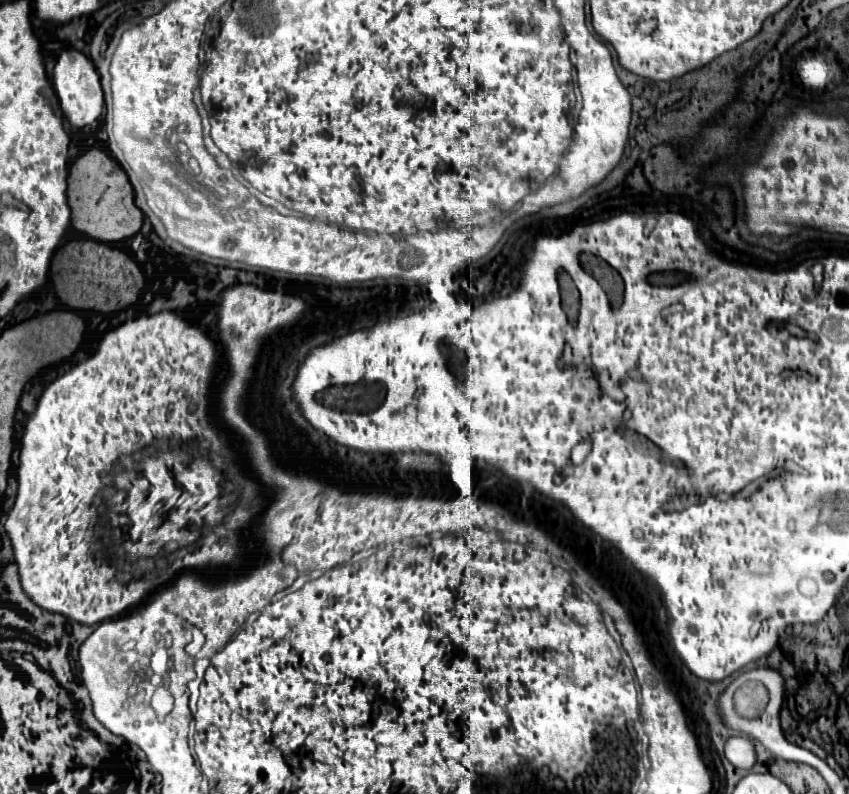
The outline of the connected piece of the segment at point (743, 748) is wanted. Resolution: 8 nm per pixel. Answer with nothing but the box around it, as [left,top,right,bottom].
[726,736,756,770]

